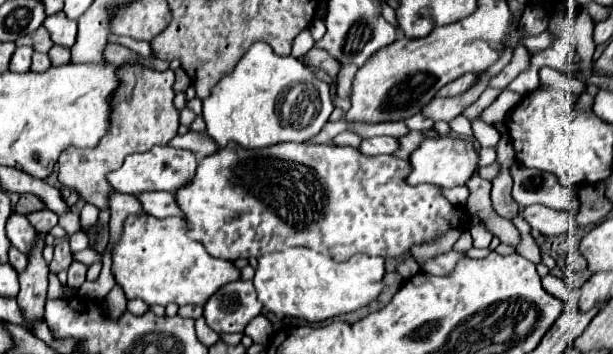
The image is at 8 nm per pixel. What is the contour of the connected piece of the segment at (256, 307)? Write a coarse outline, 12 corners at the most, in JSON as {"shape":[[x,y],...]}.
{"shape":[[239,279],[207,299],[217,335],[239,333],[261,313],[253,283]]}

